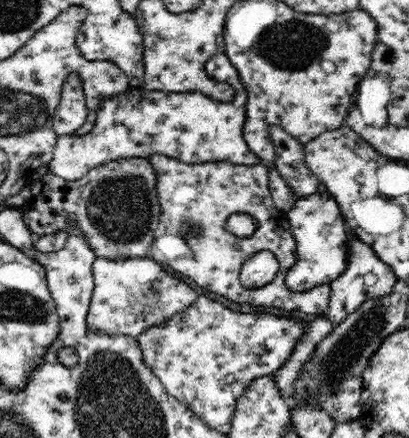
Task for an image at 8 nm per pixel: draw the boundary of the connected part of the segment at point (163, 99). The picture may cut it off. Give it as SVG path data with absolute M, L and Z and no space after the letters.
M219 52L215 54L207 63L206 63L206 72L207 75L211 76L213 79L217 79L221 83L227 83L234 88L234 98L230 102L220 102L219 100L210 99L209 96L201 92L166 92L166 91L147 91L144 87L129 87L127 91L120 92L119 95L113 95L111 99L105 99L101 101L99 109L97 109L97 119L95 125L93 125L90 132L87 132L87 135L77 136L75 134L62 135L57 138L56 146L54 147L54 152L52 160L46 165L48 171L62 177L67 181L75 181L81 179L88 171L91 171L93 167L99 167L113 159L123 159L123 157L128 156L139 156L147 157L149 154L163 154L169 156L183 163L189 164L202 164L207 162L229 162L235 165L248 165L255 166L258 163L264 163L262 159L255 155L250 147L247 145L246 140L243 138L243 126L246 123L246 103L247 103L247 92L246 87L243 85L242 80L239 77L238 71L235 69L231 60L224 54L224 52Z

